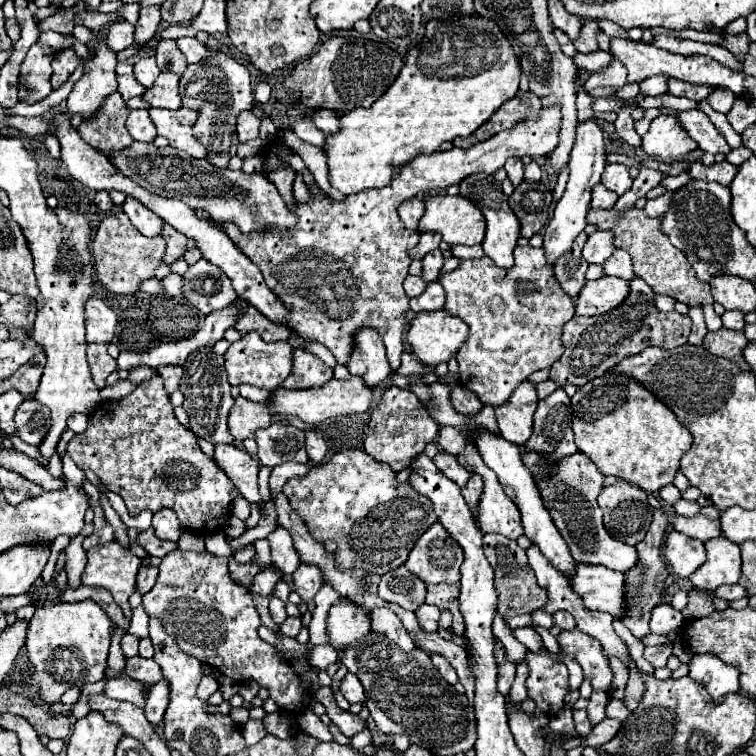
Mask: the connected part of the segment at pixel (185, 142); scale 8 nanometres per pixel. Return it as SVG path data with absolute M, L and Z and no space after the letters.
M182 107L180 111L168 109L150 109L150 117L158 129L158 135L164 135L172 147L182 147L192 157L204 157L204 147L196 143L192 135L192 125L196 121L196 111Z

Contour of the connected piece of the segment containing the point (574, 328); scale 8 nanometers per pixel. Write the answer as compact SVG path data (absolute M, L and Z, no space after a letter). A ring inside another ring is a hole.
M642 279L630 281L628 299L610 313L598 317L572 317L564 325L562 343L566 347L564 355L550 367L550 379L556 385L584 385L594 377L616 367L622 359L644 351L646 347L674 349L686 343L692 321L688 315L680 315L678 311L662 313L654 305L654 293Z

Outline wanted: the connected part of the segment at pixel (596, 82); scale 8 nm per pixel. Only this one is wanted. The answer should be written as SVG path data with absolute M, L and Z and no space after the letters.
M612 57L610 65L604 71L594 71L590 75L590 79L586 81L586 89L592 91L596 87L622 87L626 85L626 75L626 67L616 57Z

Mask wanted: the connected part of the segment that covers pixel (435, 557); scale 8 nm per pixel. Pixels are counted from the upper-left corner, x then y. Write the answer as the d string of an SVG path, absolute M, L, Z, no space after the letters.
M434 523L410 551L404 563L426 585L460 583L460 565L464 561L462 547L448 535L442 523Z

